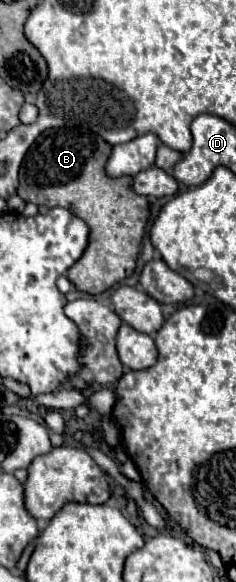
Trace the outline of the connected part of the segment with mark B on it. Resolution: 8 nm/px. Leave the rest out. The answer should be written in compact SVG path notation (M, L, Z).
M47 129L43 131L25 155L19 171L17 195L23 201L47 207L69 207L81 217L89 229L89 245L83 257L67 271L69 281L85 293L99 295L115 283L127 279L135 271L141 239L149 221L149 201L133 191L133 179L111 179L105 173L105 163L111 155L111 145L85 129Z

